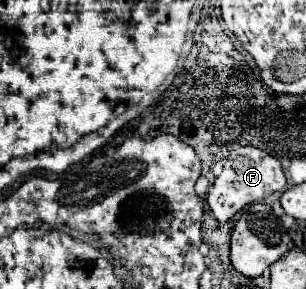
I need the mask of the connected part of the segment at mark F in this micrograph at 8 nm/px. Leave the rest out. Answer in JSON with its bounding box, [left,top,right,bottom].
[207,146,287,222]

